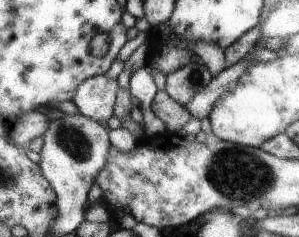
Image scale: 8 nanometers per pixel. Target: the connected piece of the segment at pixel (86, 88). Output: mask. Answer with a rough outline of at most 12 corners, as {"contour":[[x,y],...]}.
{"contour":[[97,75],[79,86],[81,115],[109,122],[117,79]]}

